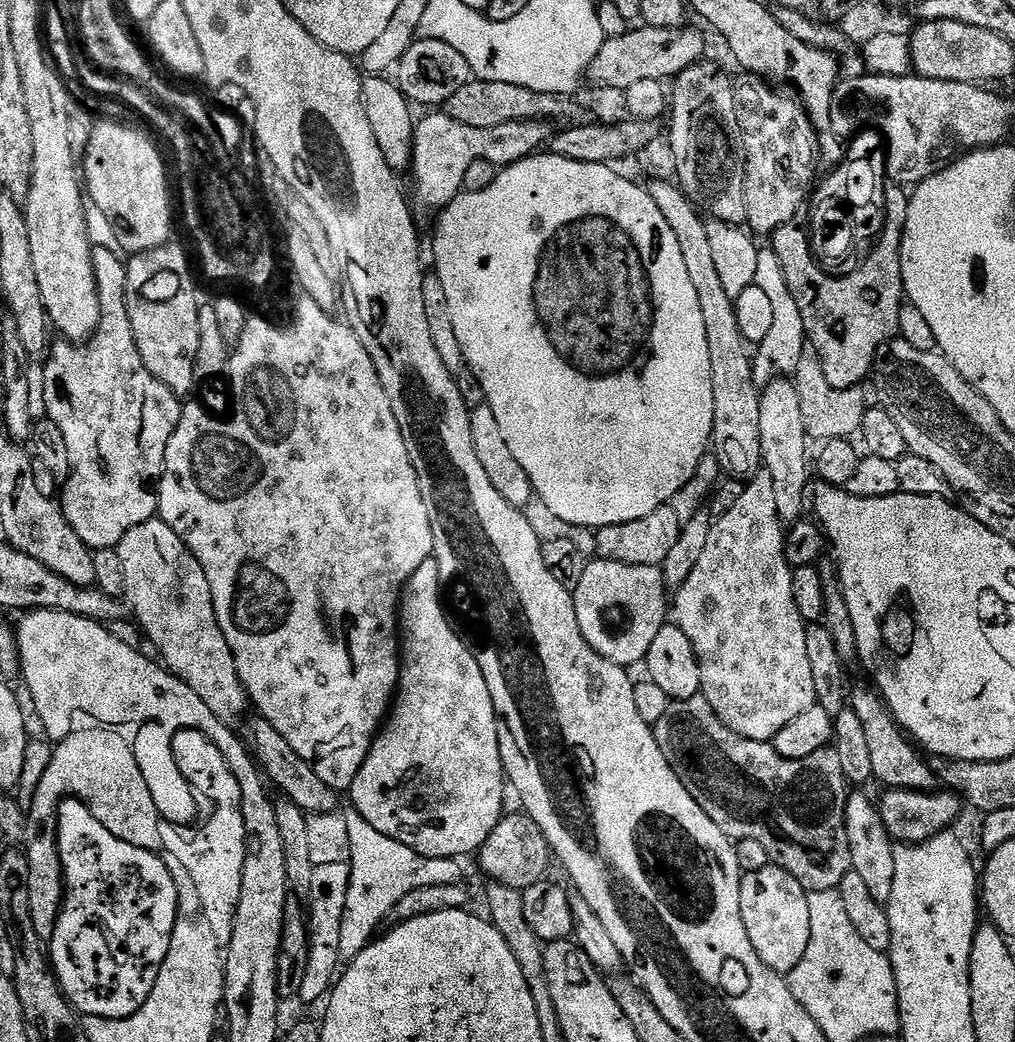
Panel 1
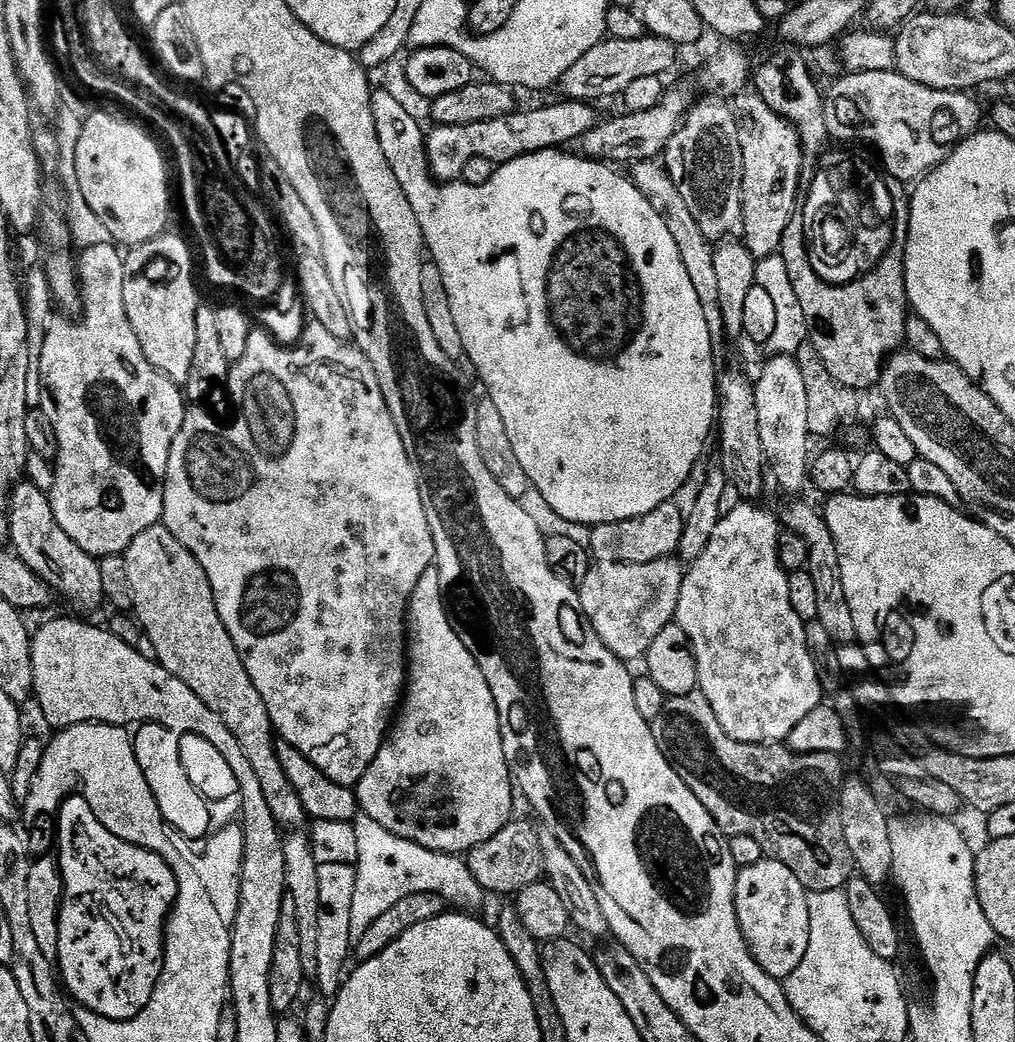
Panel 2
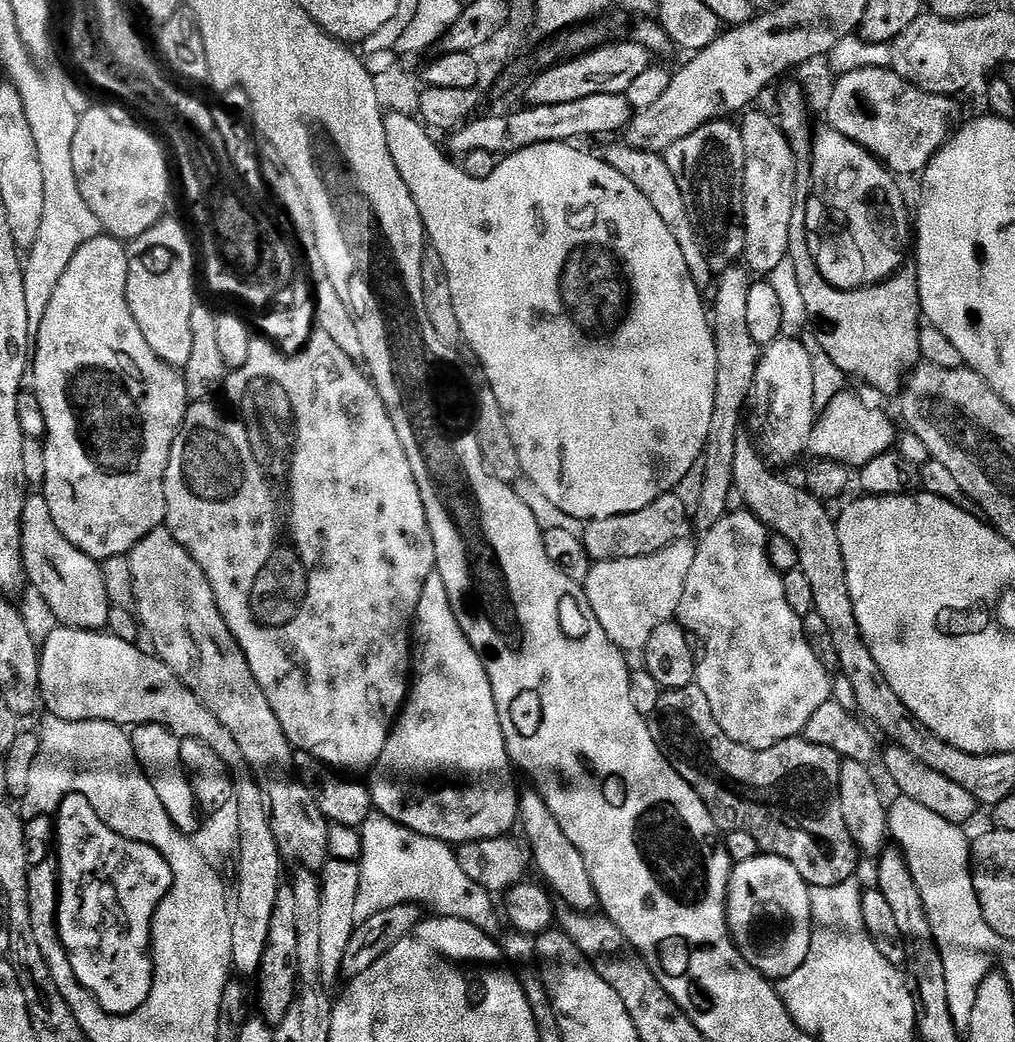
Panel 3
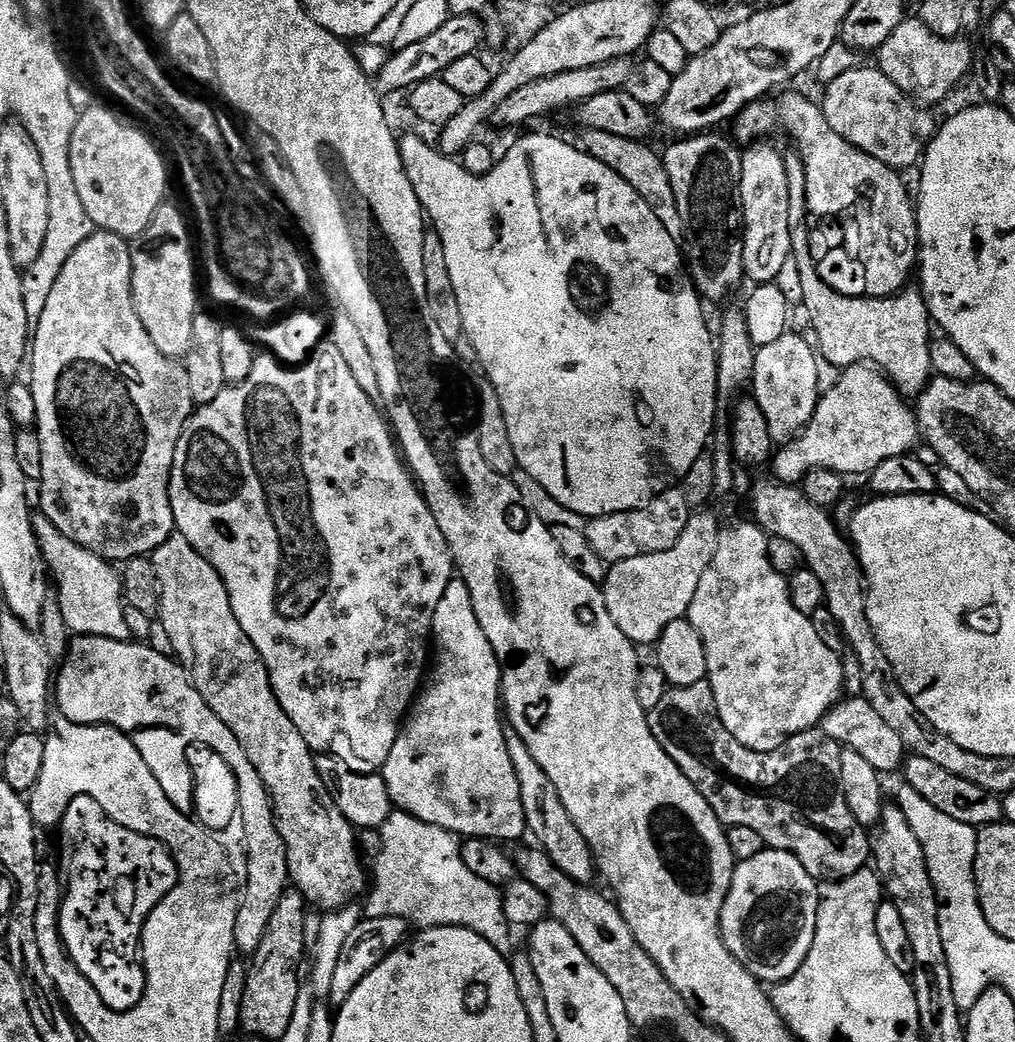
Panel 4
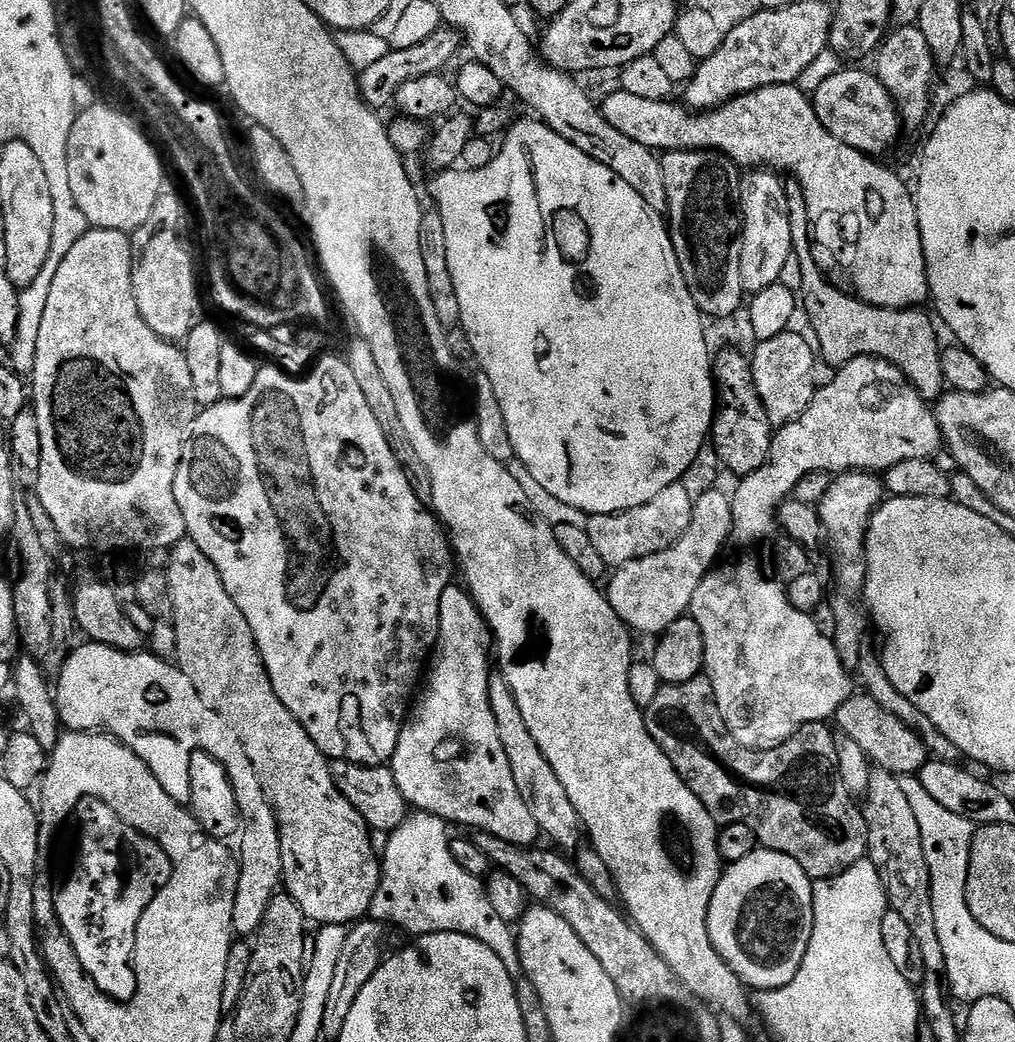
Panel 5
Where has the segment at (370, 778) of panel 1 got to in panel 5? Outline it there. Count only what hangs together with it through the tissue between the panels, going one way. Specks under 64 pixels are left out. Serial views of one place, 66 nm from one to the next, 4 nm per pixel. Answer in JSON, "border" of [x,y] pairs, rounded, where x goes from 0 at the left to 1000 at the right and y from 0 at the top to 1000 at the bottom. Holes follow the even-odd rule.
{"border":[[[442,562],[435,570],[433,610],[430,614],[428,629],[424,633],[424,644],[421,646],[420,655],[417,657],[417,660],[419,659],[418,665],[416,665],[416,660],[412,668],[412,675],[405,680],[404,686],[398,692],[397,699],[394,700],[392,716],[386,725],[384,736],[388,743],[388,749],[392,754],[392,758],[396,758],[399,770],[407,776],[423,779],[429,783],[434,783],[436,787],[445,793],[448,793],[448,791],[458,791],[461,797],[472,797],[474,798],[482,798],[488,802],[494,802],[495,804],[499,804],[501,810],[524,812],[531,807],[528,805],[533,805],[534,799],[530,789],[526,789],[526,781],[522,781],[522,774],[518,774],[518,770],[514,770],[514,762],[510,762],[510,750],[506,750],[506,743],[502,739],[502,730],[499,728],[499,720],[495,720],[495,708],[491,708],[491,693],[487,693],[487,681],[483,678],[483,670],[481,669],[481,654],[483,652],[483,644],[481,645],[481,622],[483,626],[487,618],[487,611],[481,599],[477,596],[477,591],[471,585],[471,582],[466,578],[465,569],[461,567],[460,563],[449,563]]]}

